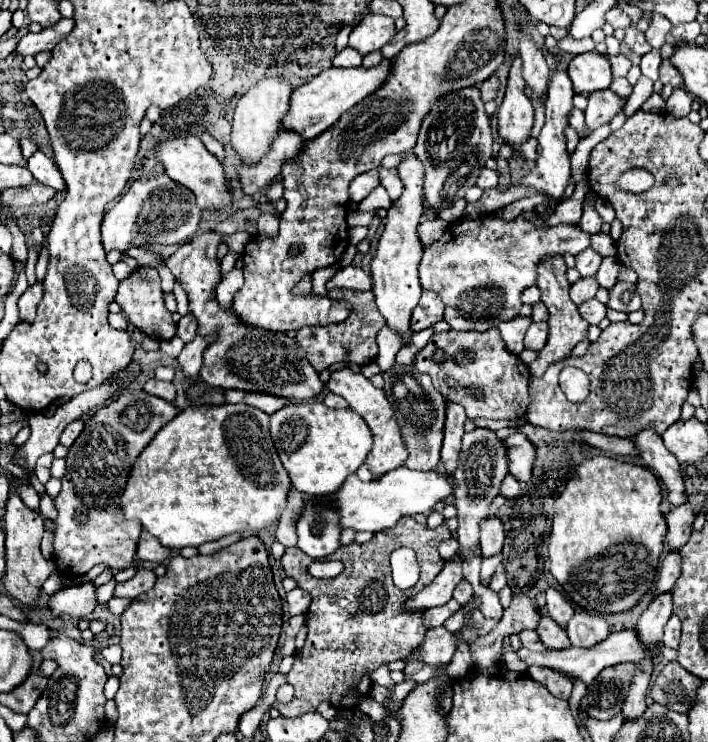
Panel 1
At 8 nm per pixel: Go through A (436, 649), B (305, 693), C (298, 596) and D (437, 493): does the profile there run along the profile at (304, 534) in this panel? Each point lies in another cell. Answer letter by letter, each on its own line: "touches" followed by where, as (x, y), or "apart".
A: apart
B: touches (305, 553)
C: apart
D: touches (332, 508)

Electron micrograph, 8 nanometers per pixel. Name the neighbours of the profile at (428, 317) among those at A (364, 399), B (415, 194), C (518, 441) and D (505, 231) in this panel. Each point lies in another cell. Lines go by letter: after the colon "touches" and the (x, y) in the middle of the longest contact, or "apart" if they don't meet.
A: apart
B: touches (413, 310)
C: apart
D: touches (439, 297)

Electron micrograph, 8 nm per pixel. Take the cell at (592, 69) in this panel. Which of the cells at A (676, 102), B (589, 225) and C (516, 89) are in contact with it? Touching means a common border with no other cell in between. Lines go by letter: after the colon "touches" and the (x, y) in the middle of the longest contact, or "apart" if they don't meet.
A: apart
B: apart
C: apart

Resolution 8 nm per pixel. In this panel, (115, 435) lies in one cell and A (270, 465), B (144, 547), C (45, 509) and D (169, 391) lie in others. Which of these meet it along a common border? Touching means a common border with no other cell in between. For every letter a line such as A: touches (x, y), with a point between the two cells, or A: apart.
A: touches (130, 471)
B: touches (137, 544)
C: touches (55, 507)
D: touches (156, 395)

